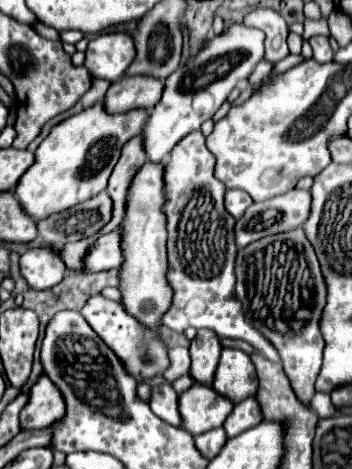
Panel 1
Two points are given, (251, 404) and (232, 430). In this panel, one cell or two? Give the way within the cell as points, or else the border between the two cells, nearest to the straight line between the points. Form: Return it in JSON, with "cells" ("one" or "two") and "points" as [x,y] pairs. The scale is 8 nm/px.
{"cells":"one","points":[[246,414],[243,422]]}

